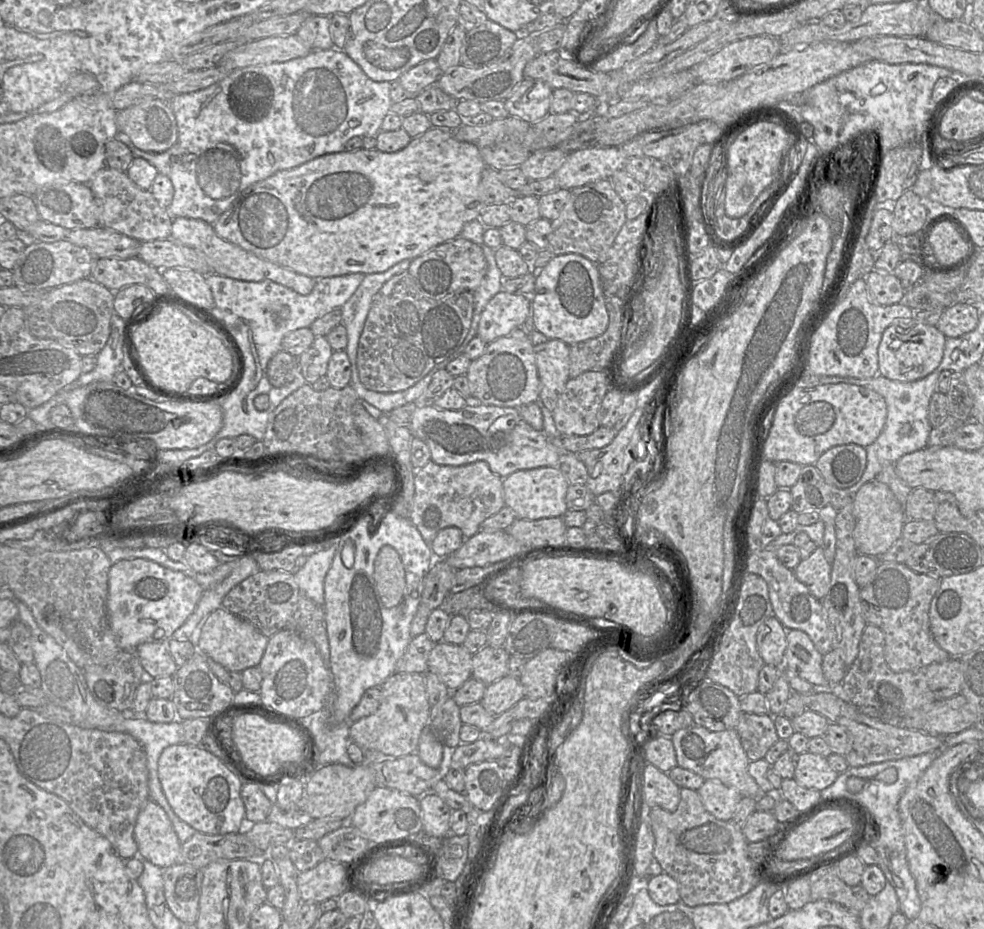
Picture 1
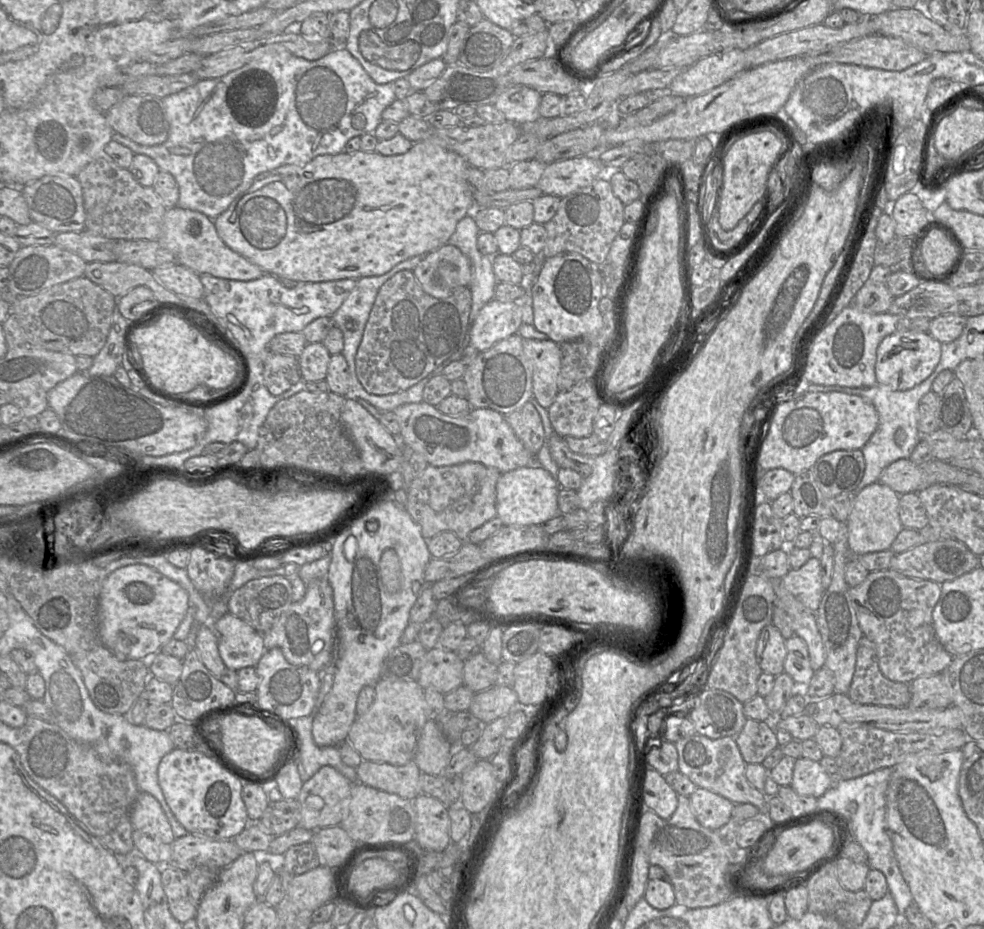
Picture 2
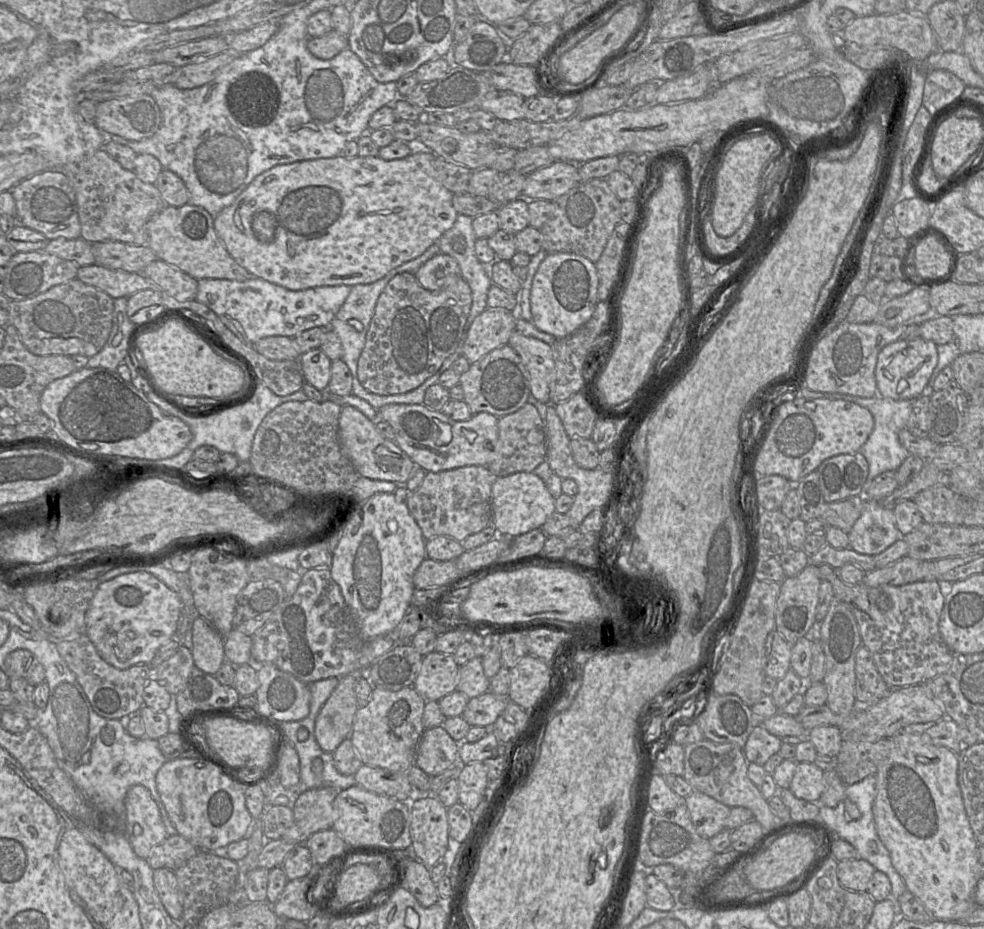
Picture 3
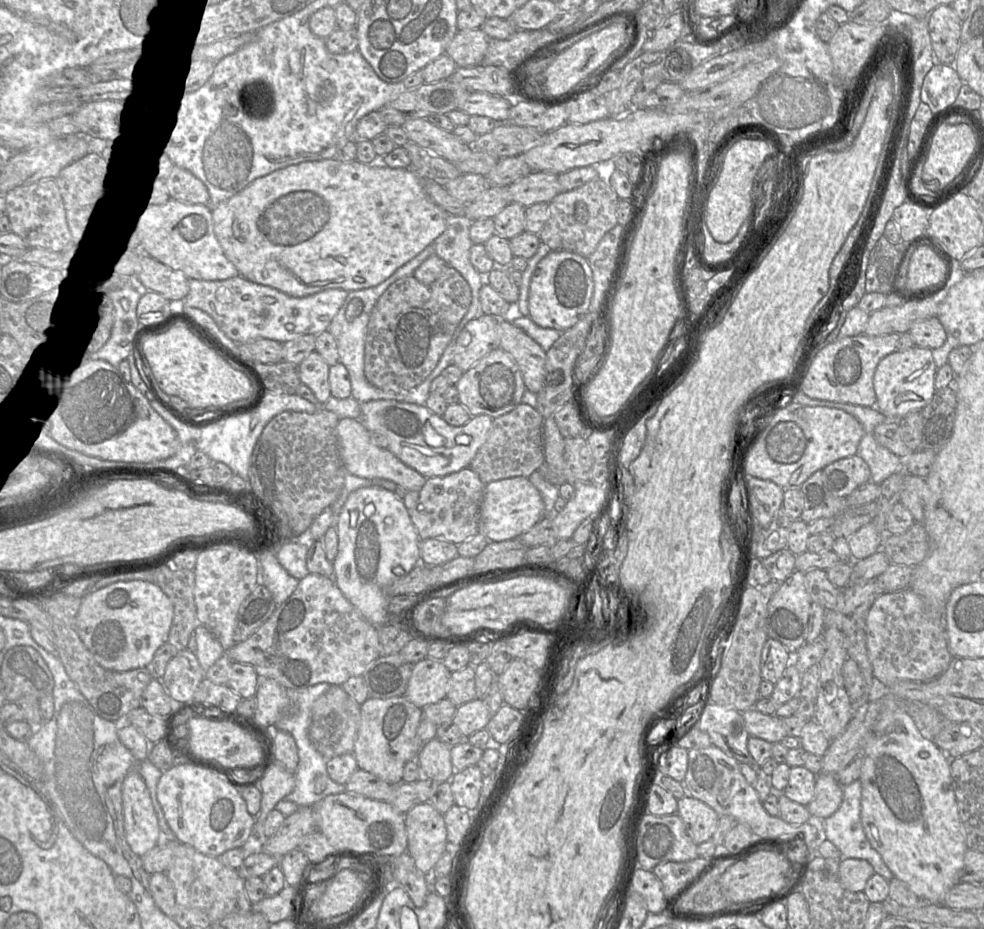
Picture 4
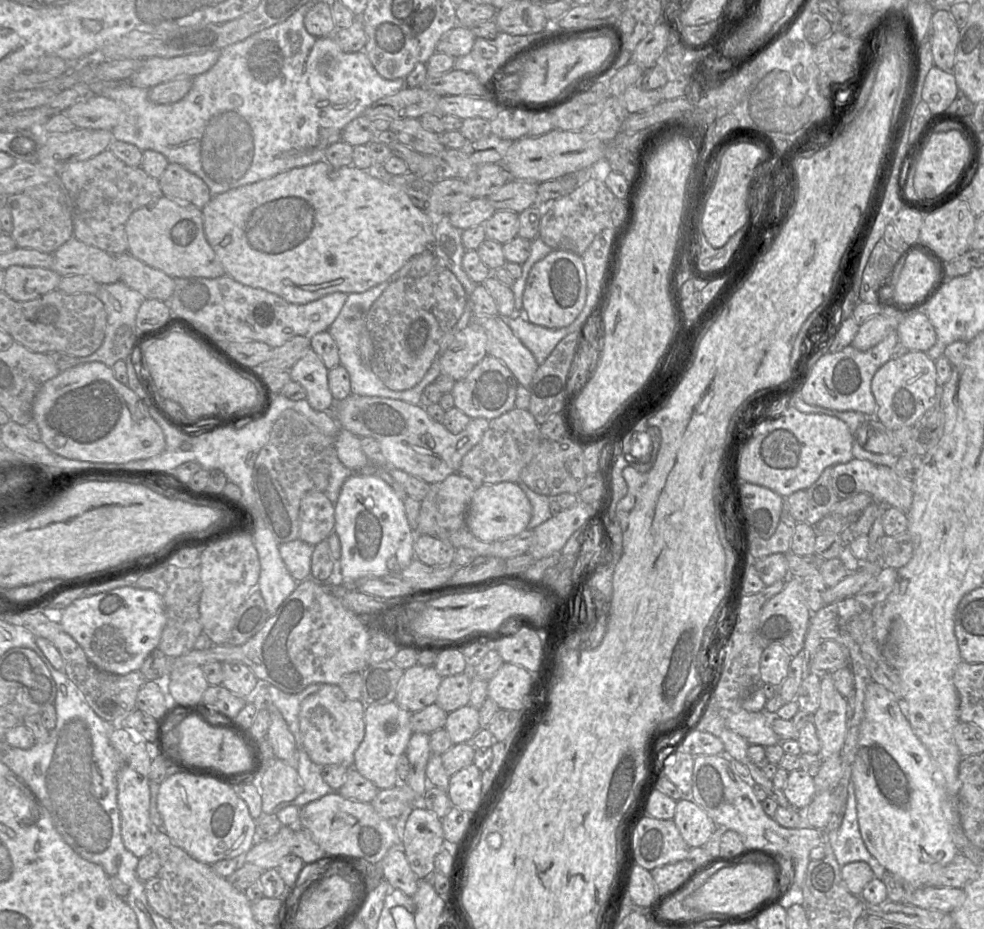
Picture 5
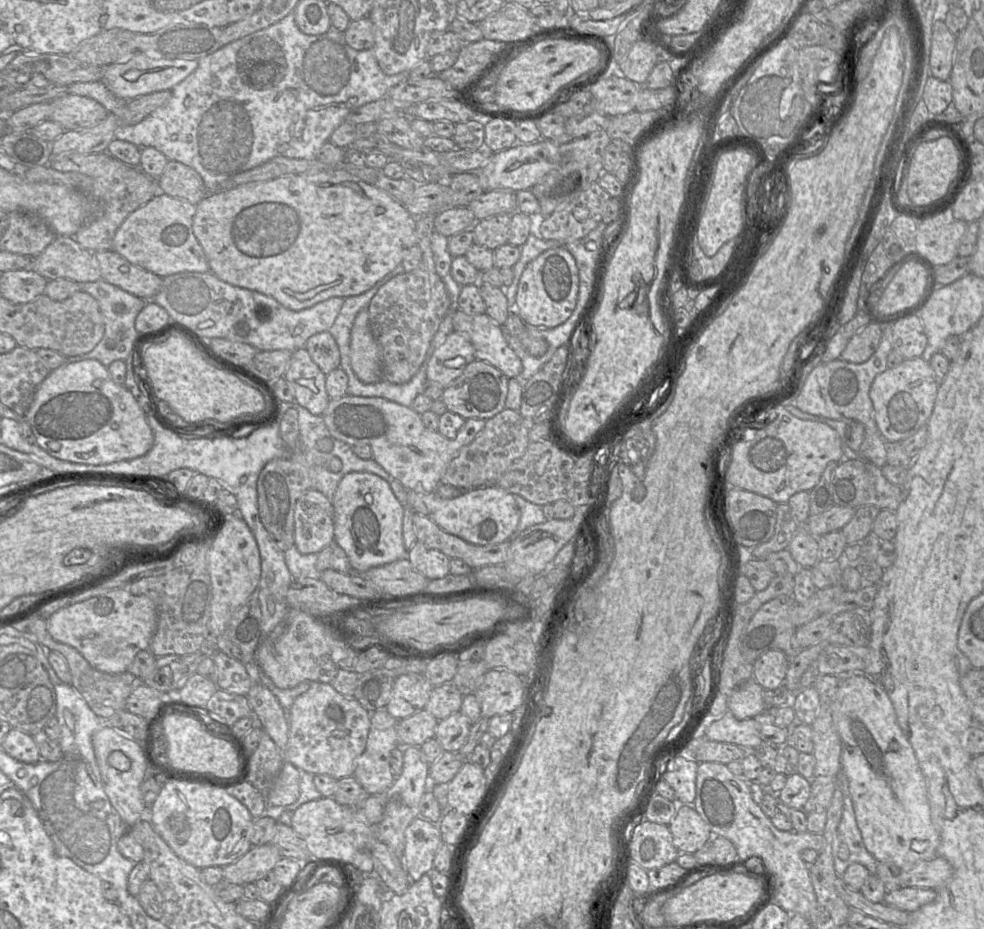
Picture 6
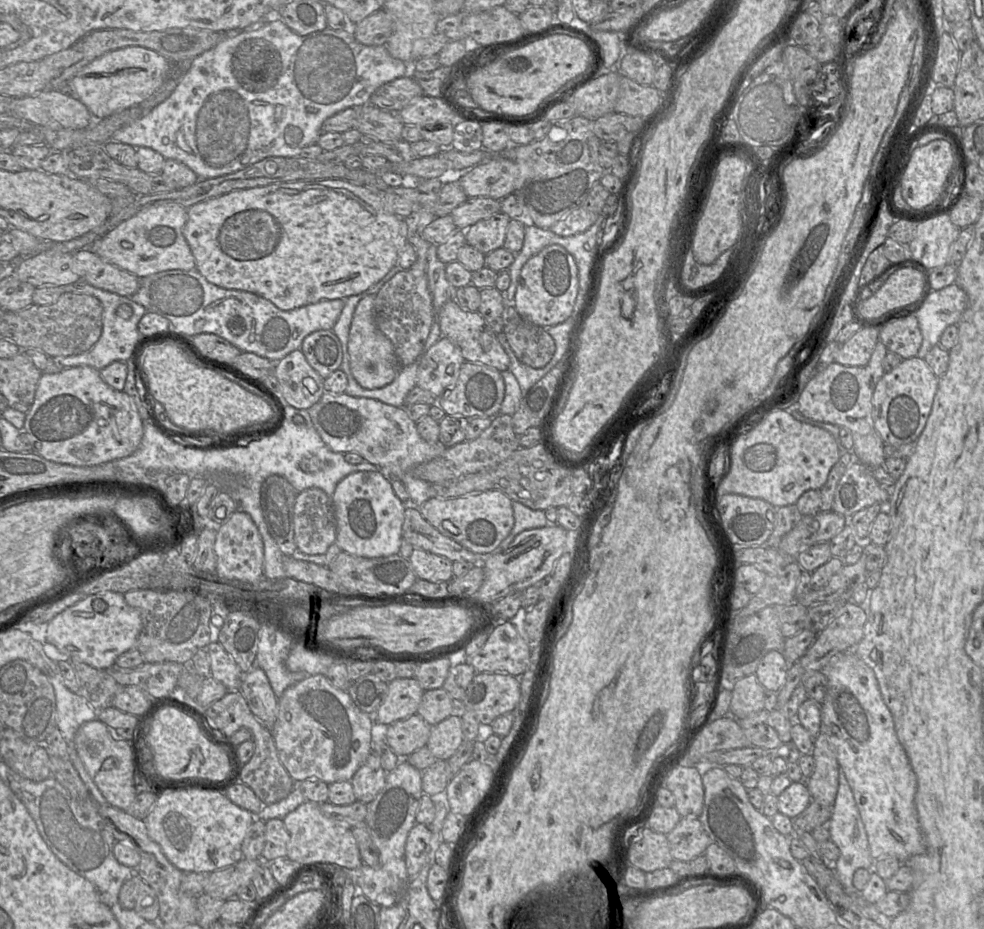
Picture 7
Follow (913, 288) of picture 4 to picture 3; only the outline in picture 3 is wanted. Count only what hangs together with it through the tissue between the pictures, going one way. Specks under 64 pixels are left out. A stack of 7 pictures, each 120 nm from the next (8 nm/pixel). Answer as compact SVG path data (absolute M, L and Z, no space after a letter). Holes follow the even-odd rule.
M934 237L921 241L915 250L914 273L918 279L939 279L949 267L949 255Z

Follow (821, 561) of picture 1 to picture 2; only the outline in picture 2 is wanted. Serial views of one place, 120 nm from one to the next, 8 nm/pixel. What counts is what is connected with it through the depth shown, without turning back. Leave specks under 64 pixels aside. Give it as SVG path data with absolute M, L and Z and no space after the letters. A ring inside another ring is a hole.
M811 557L798 569L791 569L782 578L782 585L806 608L816 611L824 594L820 559Z

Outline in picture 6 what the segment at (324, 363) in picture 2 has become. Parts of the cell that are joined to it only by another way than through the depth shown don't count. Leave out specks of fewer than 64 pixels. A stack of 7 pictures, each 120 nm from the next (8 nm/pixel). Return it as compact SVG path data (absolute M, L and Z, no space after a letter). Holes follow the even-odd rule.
M306 348L293 353L283 377L294 390L295 402L313 415L322 416L331 400L326 391L326 374L312 360Z

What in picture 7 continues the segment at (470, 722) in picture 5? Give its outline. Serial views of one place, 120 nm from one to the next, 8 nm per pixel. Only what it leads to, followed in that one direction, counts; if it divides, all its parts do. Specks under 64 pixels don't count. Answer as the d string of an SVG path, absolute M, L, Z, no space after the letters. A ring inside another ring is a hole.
M455 712L431 726L427 747L438 760L451 758L464 741L460 714Z

